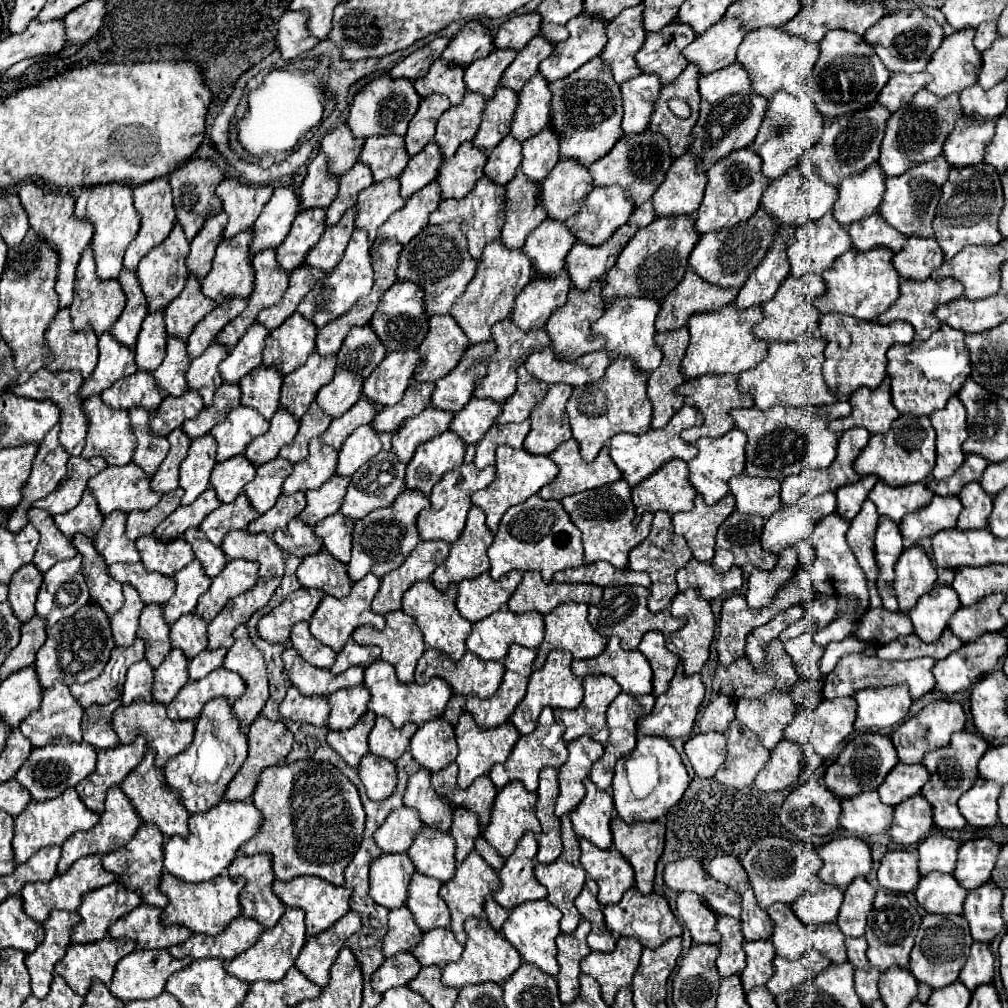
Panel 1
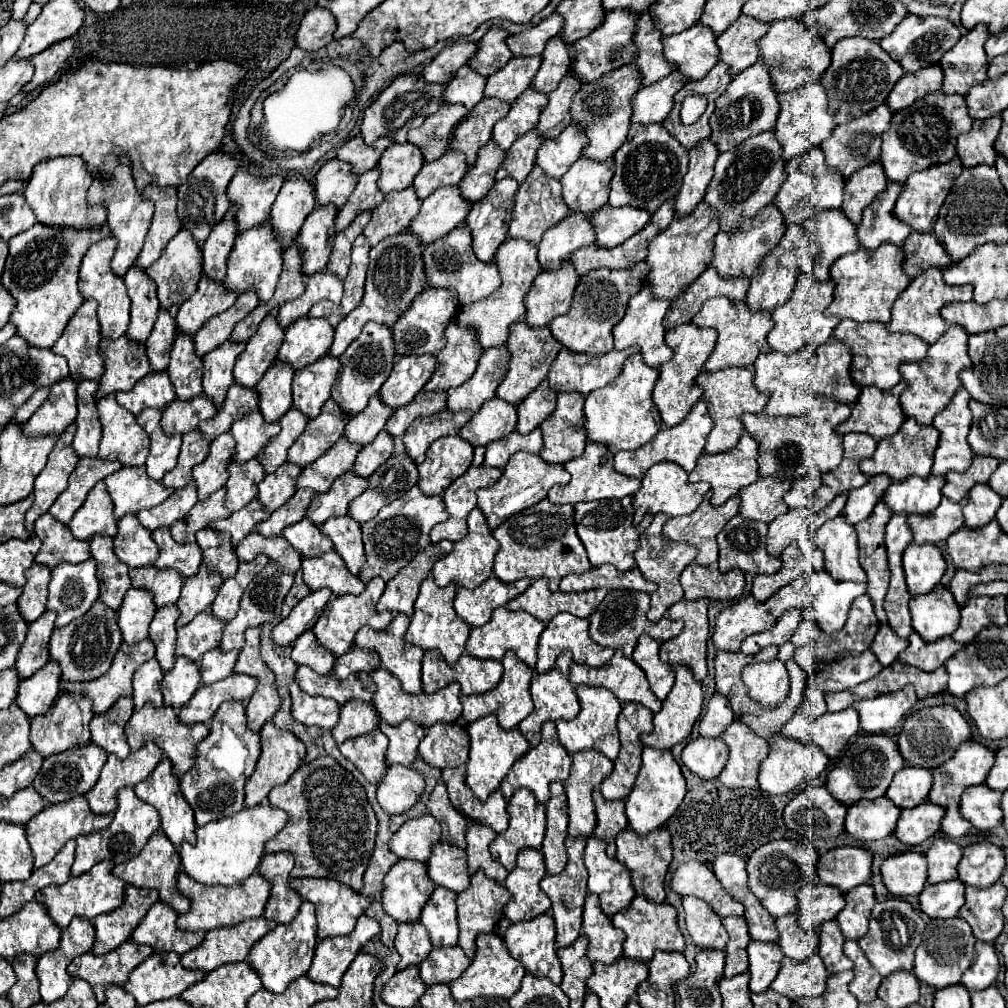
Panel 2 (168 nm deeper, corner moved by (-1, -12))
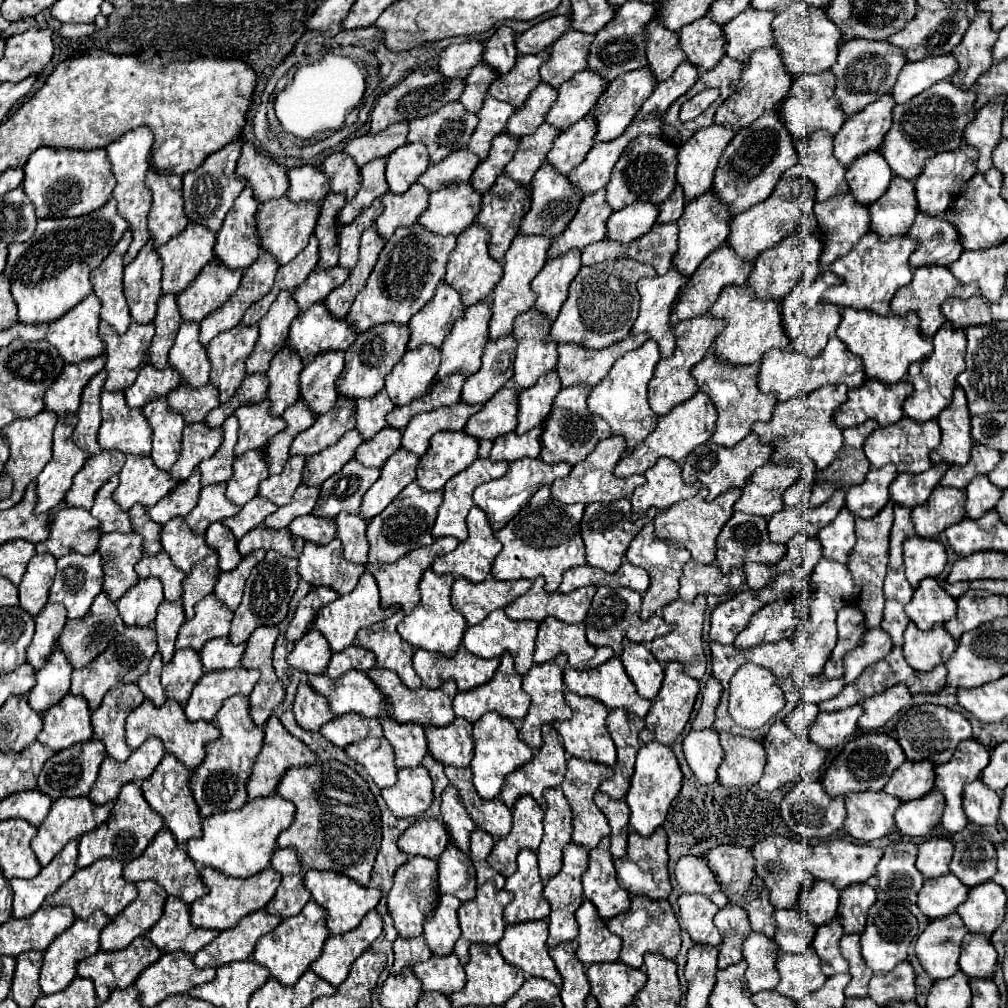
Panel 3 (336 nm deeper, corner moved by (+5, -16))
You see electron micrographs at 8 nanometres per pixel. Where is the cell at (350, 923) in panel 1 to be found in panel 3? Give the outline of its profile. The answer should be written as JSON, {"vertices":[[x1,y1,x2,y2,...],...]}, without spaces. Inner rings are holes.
{"vertices":[[377,910,369,912,369,916,365,916,357,928,353,928,353,932,345,932,345,936,329,936,321,958,315,960,311,970,337,988,349,976,351,964,371,946,373,940,381,936,381,930,381,916]]}

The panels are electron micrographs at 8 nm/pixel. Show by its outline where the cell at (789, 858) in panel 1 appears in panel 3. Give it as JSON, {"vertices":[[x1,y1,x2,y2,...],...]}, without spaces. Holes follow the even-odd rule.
{"vertices":[[769,836,753,846,753,856,757,860,755,872,767,884,769,894,771,894,771,904,775,908,793,908,797,904,801,886,809,878,805,862,807,862,807,854,811,852,811,848,806,842,799,842,799,840,785,838,785,836]]}

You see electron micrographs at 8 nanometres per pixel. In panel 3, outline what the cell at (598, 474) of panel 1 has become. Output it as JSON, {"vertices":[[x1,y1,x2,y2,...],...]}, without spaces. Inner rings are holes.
{"vertices":[[609,436,607,440,597,444,597,448,585,460,575,464,567,478,559,478,551,484,553,498,557,498,559,502,565,502,565,504,573,504,573,502,593,504,593,502,615,502,621,498,631,498,633,490,637,486,645,484,645,476,635,474,629,478,617,478,613,474,613,468,619,462,619,458,623,456,623,452,625,452,625,438,623,436]]}

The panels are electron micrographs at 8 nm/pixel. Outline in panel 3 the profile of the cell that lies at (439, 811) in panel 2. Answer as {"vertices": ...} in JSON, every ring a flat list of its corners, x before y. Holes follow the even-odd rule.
{"vertices":[[447,786,441,798,441,820,447,826,453,844,463,852,469,852,469,836,475,830,475,822,469,818,465,806,461,804,459,792,455,786]]}

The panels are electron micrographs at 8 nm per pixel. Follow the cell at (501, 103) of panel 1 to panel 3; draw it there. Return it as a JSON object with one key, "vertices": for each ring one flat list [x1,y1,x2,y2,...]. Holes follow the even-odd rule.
{"vertices":[[541,82,529,96,527,104,521,106,511,116,511,120,507,124,507,132,513,136,519,136,519,138,533,134,545,122,545,116,555,100,557,100,557,90,551,84]]}

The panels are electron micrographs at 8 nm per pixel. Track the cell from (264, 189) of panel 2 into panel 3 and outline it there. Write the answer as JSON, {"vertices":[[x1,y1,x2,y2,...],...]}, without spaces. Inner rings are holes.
{"vertices":[[253,142,243,144,241,158,237,162,237,176,245,178,253,186,259,202,285,196,289,188,287,168,269,158,267,152,259,152]]}

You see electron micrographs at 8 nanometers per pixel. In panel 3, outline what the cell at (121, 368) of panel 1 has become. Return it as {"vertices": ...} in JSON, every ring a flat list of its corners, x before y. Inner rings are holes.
{"vertices":[[101,320,99,336,107,346,107,382,105,390,125,390,131,386,141,370,143,360,147,360,149,344,155,334,153,322,149,324,131,324,125,334,117,334,115,328]]}

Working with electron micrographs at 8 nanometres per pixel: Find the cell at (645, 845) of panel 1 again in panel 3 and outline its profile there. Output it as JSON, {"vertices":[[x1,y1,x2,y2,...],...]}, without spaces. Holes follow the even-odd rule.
{"vertices":[[657,828,651,836,641,836,637,832,629,834,629,848,623,860,617,860,617,870,623,862,633,862,641,876,649,876,651,880,633,880,633,896,647,896,651,900,663,900,671,894,669,870,667,870,667,834,663,828],[633,852,633,858,629,854],[639,888,647,888,645,892]]}

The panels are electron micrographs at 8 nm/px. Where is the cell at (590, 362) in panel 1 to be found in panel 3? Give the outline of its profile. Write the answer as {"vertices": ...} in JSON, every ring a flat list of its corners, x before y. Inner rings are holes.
{"vertices":[[633,334,627,340,615,342,601,350,585,348,581,344,559,344,557,374,563,388,577,382,587,382,591,386,599,384,619,356,639,348,645,340,649,340,649,334]]}

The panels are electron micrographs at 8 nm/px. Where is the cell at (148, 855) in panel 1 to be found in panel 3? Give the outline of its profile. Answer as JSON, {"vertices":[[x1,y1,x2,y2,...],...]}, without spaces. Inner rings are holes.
{"vertices":[[163,828,155,838,153,842,149,844,149,848,139,856,135,858,133,862,129,862,125,868,123,868,123,874,129,882,141,882,141,880,153,880,157,884,161,884,167,894,173,894,181,900,185,900,187,904,191,904,195,898,199,896,205,896,207,892,207,886,203,884,201,880,201,874,199,874,199,868,195,866,195,862,187,856,187,852,177,844,177,840,173,838,173,834,169,832,169,828]]}

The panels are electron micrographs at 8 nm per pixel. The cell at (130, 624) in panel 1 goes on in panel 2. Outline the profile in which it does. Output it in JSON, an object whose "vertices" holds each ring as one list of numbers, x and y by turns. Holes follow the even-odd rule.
{"vertices":[[131,588,125,594,121,608,117,610,119,616,119,630,125,644,137,644,139,640,147,638,149,624,155,614,155,604,151,600,151,592,139,592]]}

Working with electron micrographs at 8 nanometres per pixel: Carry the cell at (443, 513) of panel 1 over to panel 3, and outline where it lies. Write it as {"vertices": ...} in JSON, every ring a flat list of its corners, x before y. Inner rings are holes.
{"vertices":[[479,458,477,462,473,462,469,468,465,468,463,472,455,474,445,486,443,486,443,504,439,506,439,516,437,522,433,526,433,538,441,538,441,536,455,536,459,540,467,538,467,524,465,518,473,506,473,490,487,482,487,480,495,480,501,478,507,472,509,464,507,462,493,462,489,458]]}

